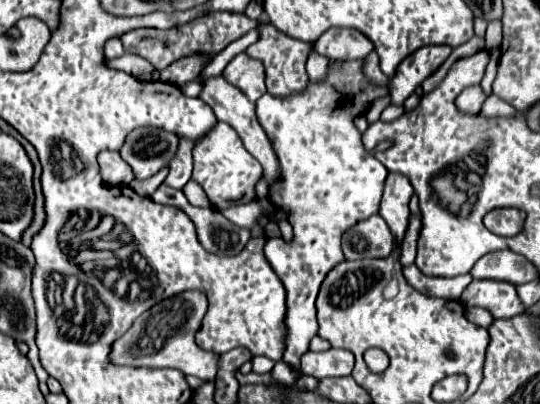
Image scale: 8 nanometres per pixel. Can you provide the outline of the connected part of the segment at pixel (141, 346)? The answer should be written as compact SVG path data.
M183 291L175 297L169 297L145 313L141 313L133 327L115 341L111 351L111 361L117 365L135 365L135 367L175 367L185 375L209 377L213 381L219 373L221 355L199 349L195 335L207 313L207 297L201 291Z

